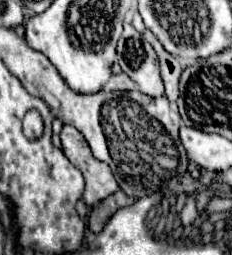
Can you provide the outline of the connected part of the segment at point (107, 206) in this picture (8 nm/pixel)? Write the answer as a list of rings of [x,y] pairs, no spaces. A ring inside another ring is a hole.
[[[118,191],[118,193],[114,193],[114,195],[106,197],[104,201],[92,205],[92,211],[90,211],[90,217],[88,217],[88,227],[90,227],[90,231],[94,231],[94,233],[102,231],[102,227],[106,225],[106,221],[108,221],[118,209],[128,207],[130,203],[134,203],[134,199],[130,199],[128,195],[124,195],[122,191]]]

